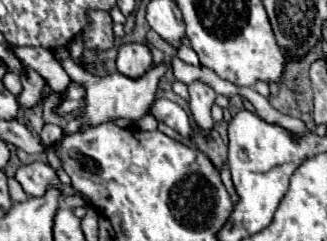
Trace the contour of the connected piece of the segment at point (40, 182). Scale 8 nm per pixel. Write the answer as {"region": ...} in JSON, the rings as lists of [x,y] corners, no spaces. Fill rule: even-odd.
{"region":[[[32,162],[32,164],[20,166],[16,172],[16,180],[20,182],[22,190],[28,196],[42,196],[50,186],[58,186],[60,190],[64,190],[64,196],[76,192],[72,186],[64,186],[58,180],[56,172],[44,162]]]}

